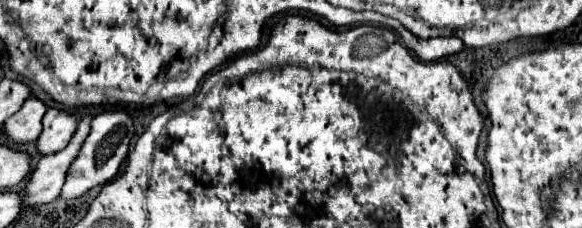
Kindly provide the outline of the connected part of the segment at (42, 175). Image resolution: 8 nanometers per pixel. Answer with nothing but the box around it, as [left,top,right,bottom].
[24,115,92,207]

